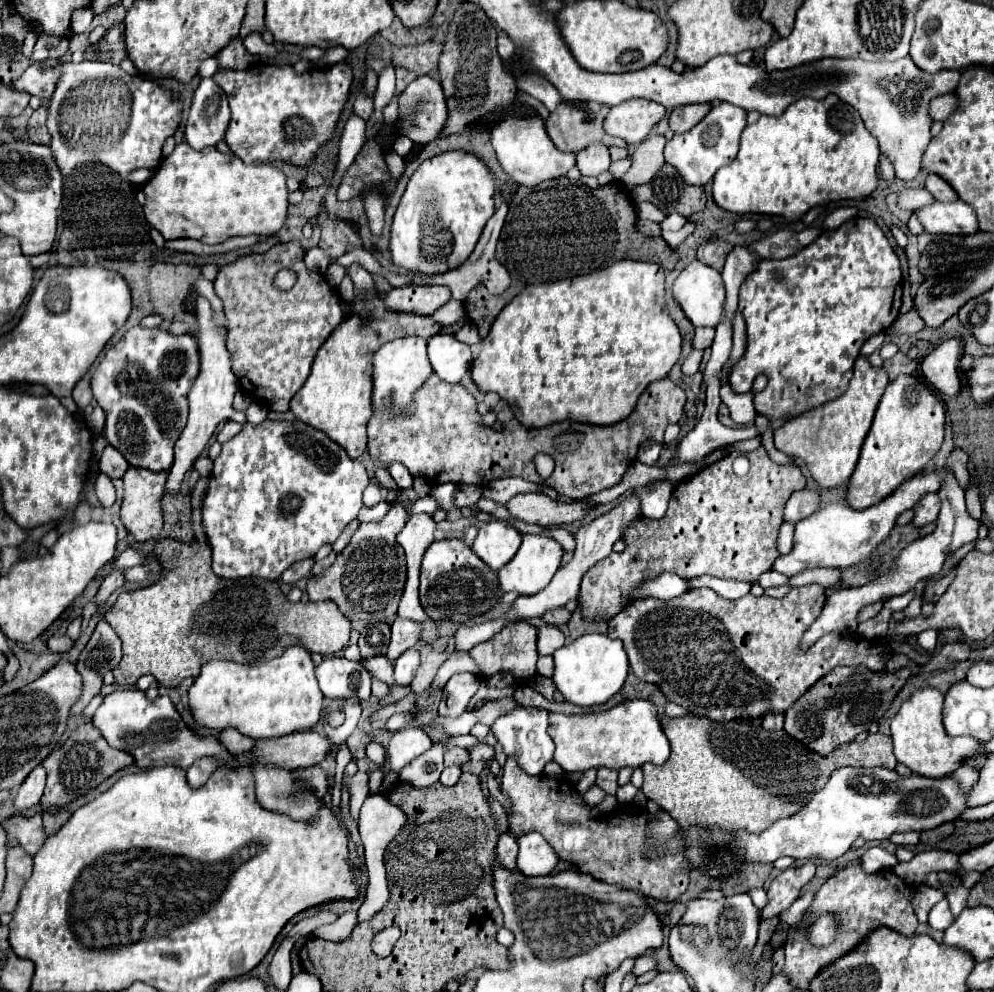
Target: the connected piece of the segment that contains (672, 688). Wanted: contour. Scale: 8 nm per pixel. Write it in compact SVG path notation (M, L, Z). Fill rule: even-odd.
M806 585L806 587L798 587L798 589L792 589L784 599L774 599L774 597L768 597L768 595L762 595L762 597L754 597L754 595L746 595L742 599L736 599L736 601L728 601L728 599L720 599L712 589L694 589L694 591L688 591L684 593L682 597L678 599L670 599L670 601L660 601L660 599L638 599L636 603L630 603L624 611L620 611L620 615L616 615L610 623L608 623L608 635L610 637L616 637L616 639L622 639L624 643L624 649L628 651L628 661L630 661L630 667L634 671L634 675L640 679L640 681L646 681L646 683L654 683L660 687L660 691L666 695L668 701L684 707L690 715L698 715L698 717L708 717L708 719L714 719L714 721L734 721L734 719L760 719L768 713L784 713L788 707L792 707L814 683L818 683L826 673L830 673L834 667L838 665L850 665L850 667L868 667L870 671L874 673L882 673L884 671L884 655L880 653L880 649L884 649L888 645L886 639L882 641L876 641L876 645L872 647L872 643L868 639L862 639L858 637L858 641L852 637L852 635L840 635L838 631L832 631L832 635L824 635L822 639L818 639L808 651L802 651L800 647L800 639L804 637L804 633L808 631L808 627L820 617L820 611L824 607L824 599L826 599L826 589L820 587L820 585Z

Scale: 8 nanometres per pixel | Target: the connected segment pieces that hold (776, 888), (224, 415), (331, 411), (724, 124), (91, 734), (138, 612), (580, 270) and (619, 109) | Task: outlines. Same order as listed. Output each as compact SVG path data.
M812 861L800 865L800 867L790 867L782 871L768 889L768 905L760 911L762 919L774 919L780 915L780 911L788 909L790 903L800 895L800 889L804 883L808 883L816 873L816 865Z
M196 295L196 299L194 299L194 317L198 323L198 331L194 333L194 337L196 337L198 353L200 353L200 373L188 393L190 415L188 415L188 423L186 423L180 439L176 441L174 463L170 467L170 477L166 483L166 491L172 491L172 493L176 493L180 489L180 481L184 479L184 473L194 465L194 461L198 459L198 455L202 453L206 443L210 441L216 425L220 421L228 421L234 415L232 399L238 391L238 379L232 371L232 355L226 347L228 323L224 323L224 327L220 327L216 323L214 311L212 311L208 299L204 299L202 295Z
M376 299L374 307L376 309L372 309L372 317L368 321L352 313L340 323L340 327L336 327L336 331L332 331L316 353L304 387L292 397L290 403L290 411L296 419L324 431L334 443L340 443L340 447L344 447L352 459L366 451L366 425L372 417L372 355L384 343L398 337L416 335L428 339L440 333L440 325L432 317L386 311L382 299Z
M720 103L720 105L712 107L712 111L698 125L694 125L688 133L674 135L666 143L666 147L664 147L666 163L670 163L672 167L678 169L684 183L702 187L714 177L714 173L720 167L734 161L734 157L738 153L740 133L744 131L744 127L746 127L746 111L736 105L730 105L730 103Z
M84 723L70 733L66 743L62 743L56 751L52 751L42 761L42 767L48 773L48 781L46 781L46 789L44 789L40 803L44 809L64 807L70 801L74 801L74 799L86 795L88 791L92 791L94 787L98 787L104 779L108 779L116 771L120 771L132 763L134 763L132 755L128 755L120 749L108 747L108 743L100 737L100 733L90 723Z
M162 539L154 553L162 559L162 567L164 567L164 577L154 583L152 587L146 587L146 589L140 589L140 591L134 591L134 593L122 593L118 595L114 607L110 611L104 613L104 619L112 625L112 629L118 633L118 637L122 639L122 661L118 667L114 667L114 679L116 679L116 685L120 687L134 687L136 681L142 677L142 675L154 675L156 681L164 687L176 687L182 683L182 679L186 677L198 677L200 675L200 667L208 661L214 661L214 659L228 659L228 661L238 661L238 663L254 663L254 661L268 661L268 659L274 659L278 657L286 647L290 645L300 645L304 647L306 651L310 653L320 653L320 655L334 655L336 651L344 649L348 639L350 639L350 621L340 613L340 609L336 607L336 603L332 601L320 601L320 603L314 603L314 601L308 601L308 603L290 603L280 587L278 587L278 581L266 581L266 579L258 579L258 577L246 577L246 579L222 579L218 575L214 575L210 563L210 547L206 543L182 543L182 541L176 541L176 539Z
M560 177L538 187L518 187L496 247L496 259L508 269L512 285L502 295L490 295L482 283L476 285L464 301L466 315L478 327L480 339L484 339L502 307L526 285L586 275L606 269L620 259L658 263L668 269L670 253L674 269L678 251L670 251L662 237L646 239L636 231L636 209L622 185L588 189L584 183L570 183L566 177Z
M630 99L610 107L610 113L604 121L604 131L614 137L622 137L626 143L640 143L664 115L664 105L656 101Z

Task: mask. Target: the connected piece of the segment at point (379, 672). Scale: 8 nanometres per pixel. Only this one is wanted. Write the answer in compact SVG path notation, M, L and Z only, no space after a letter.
M372 657L366 661L366 669L370 673L374 673L380 681L384 681L386 685L394 685L394 677L392 677L392 663L386 657Z

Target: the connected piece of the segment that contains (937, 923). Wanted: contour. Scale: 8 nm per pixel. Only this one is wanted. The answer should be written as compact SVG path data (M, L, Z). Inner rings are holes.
M946 899L938 901L928 913L928 923L932 925L932 929L944 931L948 927L948 923L952 923L952 921L954 921L954 917L952 917L952 913L948 909L948 901Z

